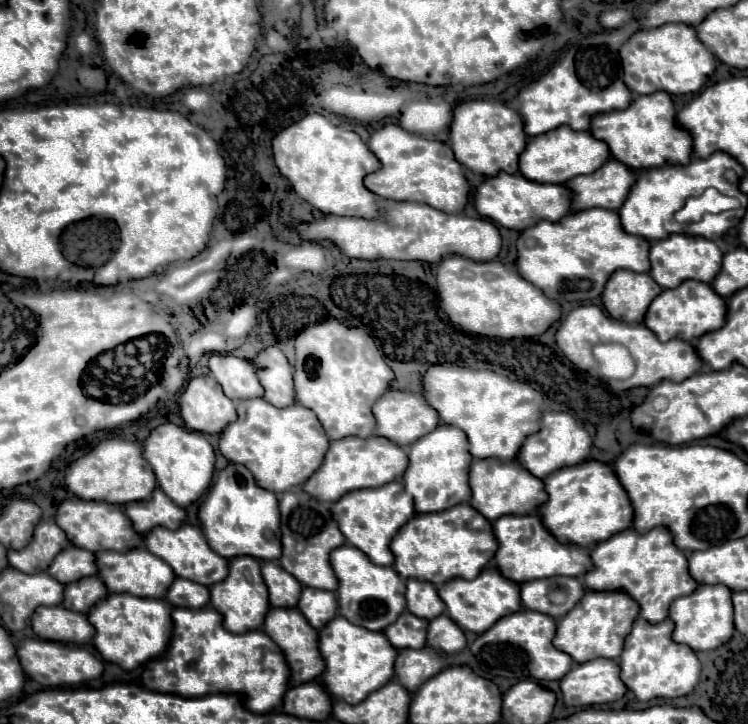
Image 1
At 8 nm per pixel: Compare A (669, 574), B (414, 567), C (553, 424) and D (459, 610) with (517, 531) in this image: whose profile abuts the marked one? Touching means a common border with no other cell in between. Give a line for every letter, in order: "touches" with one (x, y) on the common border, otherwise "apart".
A: touches (591, 564)
B: touches (495, 541)
C: apart
D: touches (504, 576)

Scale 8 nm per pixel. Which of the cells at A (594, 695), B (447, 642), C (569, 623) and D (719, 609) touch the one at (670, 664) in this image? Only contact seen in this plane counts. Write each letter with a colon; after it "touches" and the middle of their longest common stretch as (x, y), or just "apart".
A: touches (620, 677)
B: apart
C: touches (624, 638)
D: touches (678, 642)

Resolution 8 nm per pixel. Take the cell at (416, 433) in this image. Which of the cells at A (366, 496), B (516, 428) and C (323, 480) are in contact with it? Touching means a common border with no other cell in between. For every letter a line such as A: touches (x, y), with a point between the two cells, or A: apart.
A: apart
B: touches (432, 407)
C: touches (389, 440)

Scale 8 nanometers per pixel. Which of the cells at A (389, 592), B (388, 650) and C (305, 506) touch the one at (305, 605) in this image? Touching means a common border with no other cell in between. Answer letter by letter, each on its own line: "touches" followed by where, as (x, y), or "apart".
A: touches (336, 602)
B: touches (327, 622)
C: touches (318, 588)

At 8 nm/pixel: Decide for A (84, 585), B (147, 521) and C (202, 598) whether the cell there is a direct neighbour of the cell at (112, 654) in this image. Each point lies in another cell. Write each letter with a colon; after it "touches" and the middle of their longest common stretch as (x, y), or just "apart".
A: touches (97, 602)
B: apart
C: touches (168, 602)

